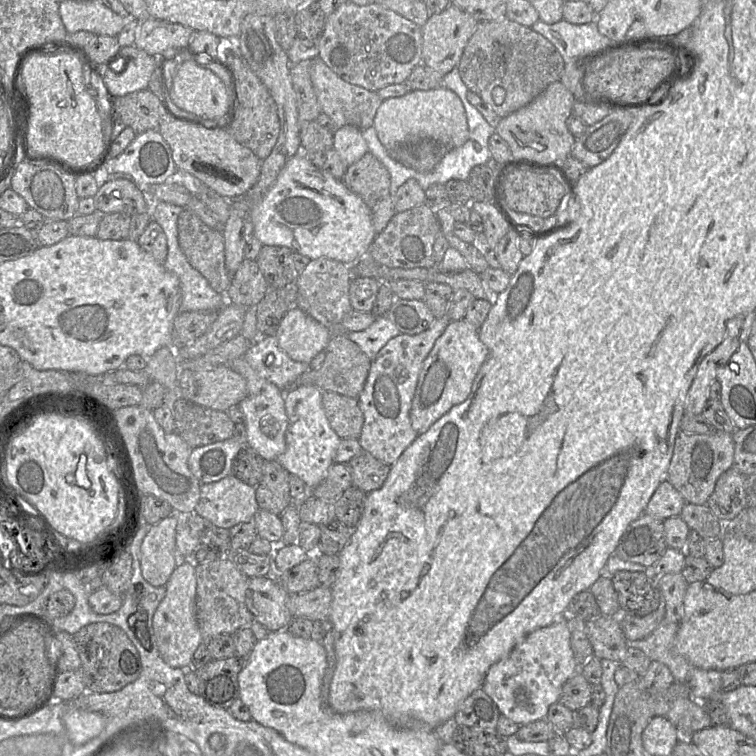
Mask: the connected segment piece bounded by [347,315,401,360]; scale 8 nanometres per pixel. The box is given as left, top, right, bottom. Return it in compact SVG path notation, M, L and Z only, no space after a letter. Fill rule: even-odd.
M384 315L376 316L376 320L367 329L349 332L347 336L374 360L386 343L400 334L401 331Z

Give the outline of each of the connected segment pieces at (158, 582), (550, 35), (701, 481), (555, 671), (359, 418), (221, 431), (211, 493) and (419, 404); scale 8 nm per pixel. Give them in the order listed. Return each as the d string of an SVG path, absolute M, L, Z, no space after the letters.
M177 513L150 526L140 547L140 566L143 578L152 586L165 586L178 564L176 549Z
M596 17L594 21L586 24L571 24L564 19L554 24L547 24L539 20L531 28L555 46L564 64L574 64L577 57L611 42L599 33Z
M679 431L667 470L666 480L679 492L685 503L703 506L713 493L718 478L733 464L732 434L688 434Z
M565 616L550 626L530 632L506 658L491 665L481 688L495 702L501 715L518 725L525 725L546 719L549 707L559 701L564 683L578 671L579 667L571 647L571 636Z
M325 391L322 403L330 426L341 439L358 439L361 435L364 414L357 398Z
M185 397L172 405L175 432L196 448L232 438L235 423L226 412L201 406Z
M233 475L201 484L200 498L194 513L209 520L214 526L225 529L251 522L259 510L255 491L255 487Z
M465 319L450 321L424 360L410 411L412 427L418 434L426 432L453 406L468 398L479 369L489 355L478 330Z

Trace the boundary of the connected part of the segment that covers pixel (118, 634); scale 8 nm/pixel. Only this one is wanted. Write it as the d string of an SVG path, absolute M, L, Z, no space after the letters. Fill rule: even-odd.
M97 622L82 627L72 636L81 660L86 692L115 692L139 677L141 672L139 653L121 628L110 623Z

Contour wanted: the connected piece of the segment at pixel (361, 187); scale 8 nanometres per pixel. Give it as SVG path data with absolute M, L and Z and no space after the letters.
M369 151L347 167L342 181L370 209L373 209L390 193L390 174L386 167Z

